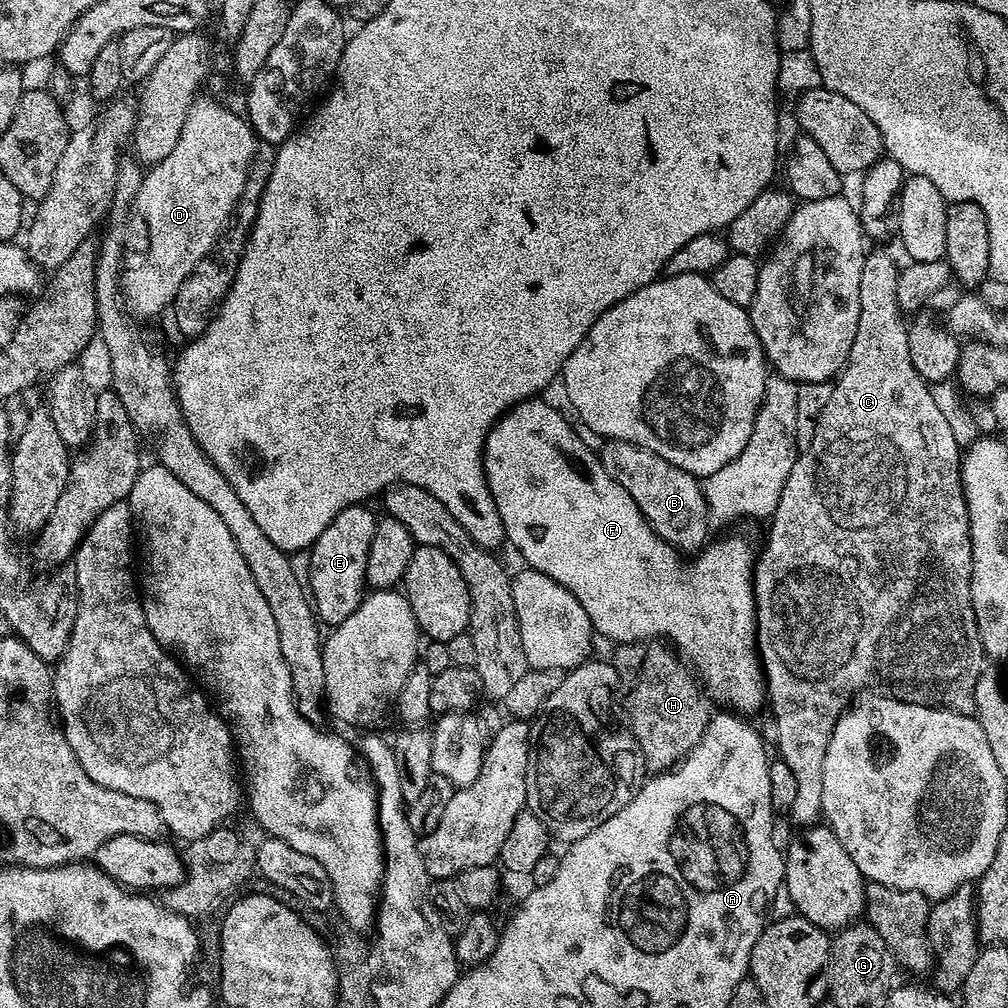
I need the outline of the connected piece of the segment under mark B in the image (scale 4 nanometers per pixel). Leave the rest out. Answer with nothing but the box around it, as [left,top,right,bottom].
[598,440,710,554]

